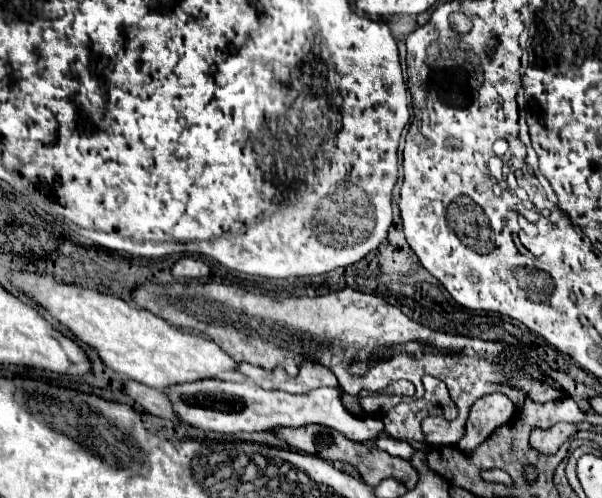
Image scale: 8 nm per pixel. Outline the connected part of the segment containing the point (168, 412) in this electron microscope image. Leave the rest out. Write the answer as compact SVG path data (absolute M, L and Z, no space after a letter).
M128 380L126 386L124 386L124 390L126 390L128 396L132 396L134 402L138 402L138 404L140 404L144 410L148 410L150 414L160 416L160 418L168 418L168 420L172 420L174 424L182 424L180 418L178 418L176 412L174 412L174 406L172 406L168 394L158 392L158 390L154 390L154 388L148 388L148 386L144 386L144 384L138 384L138 382L134 382L134 380Z

